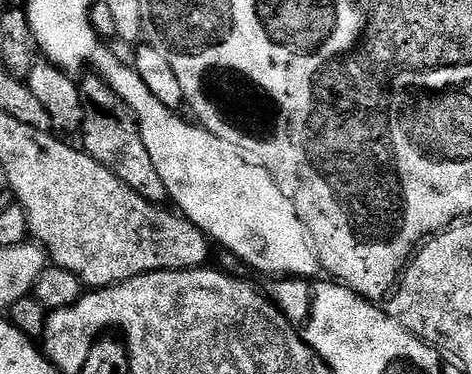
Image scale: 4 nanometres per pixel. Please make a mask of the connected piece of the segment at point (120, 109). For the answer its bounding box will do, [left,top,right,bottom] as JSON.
[79,73,169,205]

